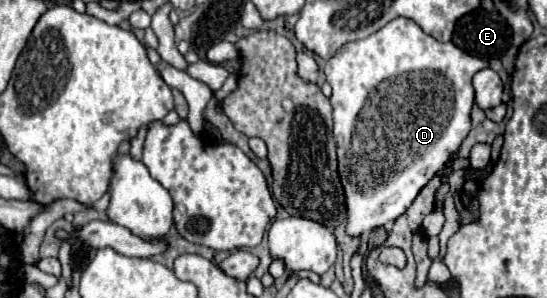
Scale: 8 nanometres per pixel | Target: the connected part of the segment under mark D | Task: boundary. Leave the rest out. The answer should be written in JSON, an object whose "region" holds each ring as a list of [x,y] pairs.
{"region":[[[396,18],[364,40],[346,42],[330,60],[326,60],[324,74],[326,74],[328,84],[332,86],[330,104],[334,108],[334,138],[336,138],[336,144],[338,144],[338,174],[340,174],[340,182],[342,182],[344,198],[346,198],[346,216],[348,216],[346,218],[346,234],[348,236],[362,236],[362,234],[366,234],[374,228],[388,226],[388,224],[396,222],[410,208],[410,204],[414,202],[418,192],[446,166],[450,156],[460,150],[464,138],[468,136],[468,132],[472,128],[470,126],[470,112],[472,112],[472,106],[474,106],[472,76],[478,70],[482,70],[484,66],[488,66],[484,60],[480,60],[476,56],[468,56],[466,52],[456,48],[452,42],[438,42],[436,38],[428,36],[410,18]]]}

